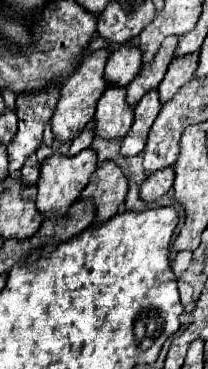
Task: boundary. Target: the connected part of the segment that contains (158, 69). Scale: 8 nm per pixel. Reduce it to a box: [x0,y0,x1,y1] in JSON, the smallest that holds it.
[126,36,178,108]

